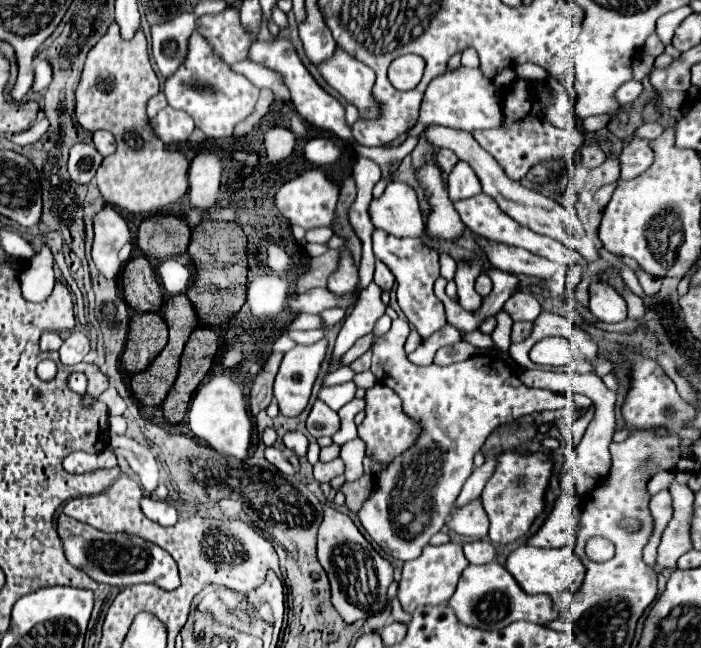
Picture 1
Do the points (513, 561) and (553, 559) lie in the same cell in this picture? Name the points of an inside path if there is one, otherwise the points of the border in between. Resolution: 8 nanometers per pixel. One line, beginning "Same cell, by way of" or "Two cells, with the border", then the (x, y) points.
Same cell, by way of (533, 559)

